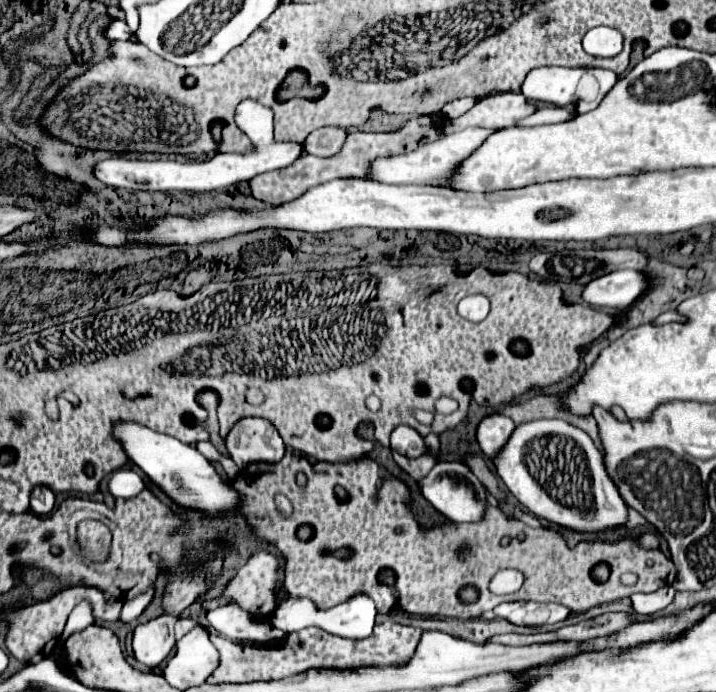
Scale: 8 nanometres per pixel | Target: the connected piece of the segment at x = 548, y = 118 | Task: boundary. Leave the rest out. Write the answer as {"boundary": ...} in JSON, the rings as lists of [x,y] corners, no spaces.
{"boundary":[[[563,105],[563,107],[545,107],[529,115],[527,119],[519,121],[519,127],[535,127],[535,125],[551,125],[551,123],[563,123],[577,115],[575,105]]]}

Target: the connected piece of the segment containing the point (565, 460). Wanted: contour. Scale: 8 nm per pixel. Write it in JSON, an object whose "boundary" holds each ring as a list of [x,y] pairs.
{"boundary":[[[533,419],[533,421],[515,425],[511,437],[507,439],[507,445],[491,461],[497,469],[497,475],[501,477],[505,487],[515,495],[515,499],[523,507],[527,507],[531,513],[551,523],[557,523],[561,527],[575,529],[575,531],[599,533],[603,529],[625,525],[627,521],[625,501],[621,499],[619,489],[615,489],[615,483],[607,475],[607,469],[603,465],[603,455],[593,445],[593,439],[583,429],[563,419]]]}

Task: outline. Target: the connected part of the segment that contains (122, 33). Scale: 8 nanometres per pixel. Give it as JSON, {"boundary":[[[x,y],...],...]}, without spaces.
{"boundary":[[[113,19],[111,25],[107,27],[107,39],[111,41],[117,41],[117,39],[131,39],[131,29],[127,27],[125,21],[119,21],[119,19]]]}

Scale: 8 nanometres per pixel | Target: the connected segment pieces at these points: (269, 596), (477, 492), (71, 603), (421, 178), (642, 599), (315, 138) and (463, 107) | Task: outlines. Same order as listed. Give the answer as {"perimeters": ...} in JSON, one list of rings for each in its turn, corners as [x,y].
{"perimeters":[[[[257,551],[247,565],[243,565],[235,579],[229,581],[221,599],[203,601],[203,609],[211,611],[217,605],[237,603],[247,611],[259,611],[259,615],[271,615],[277,607],[277,567],[279,561],[269,551]]],[[[459,461],[438,462],[431,473],[419,483],[423,497],[447,519],[451,521],[477,521],[481,511],[485,511],[485,493],[479,479],[471,473],[470,468]]],[[[73,587],[73,589],[67,589],[67,591],[61,591],[59,595],[53,595],[49,597],[47,601],[41,601],[37,605],[31,605],[31,607],[23,607],[23,609],[13,609],[7,613],[7,621],[11,623],[9,625],[9,633],[7,633],[7,649],[11,651],[11,655],[15,659],[19,659],[21,663],[29,665],[29,663],[39,663],[41,659],[49,657],[57,643],[59,643],[59,637],[63,633],[63,627],[65,627],[65,621],[69,617],[69,613],[85,599],[91,599],[91,607],[93,607],[93,617],[96,620],[115,622],[119,620],[120,611],[123,603],[107,604],[103,599],[103,593],[93,587]]],[[[469,127],[459,133],[451,133],[443,139],[437,139],[429,145],[421,145],[419,149],[405,153],[405,155],[395,155],[395,157],[385,157],[377,159],[371,163],[371,177],[381,183],[415,183],[415,185],[441,185],[449,183],[449,179],[457,173],[459,165],[463,159],[467,159],[489,135],[493,129],[481,129],[481,127]]],[[[657,589],[653,593],[633,593],[631,607],[641,615],[655,615],[673,601],[675,589]]],[[[323,127],[323,129],[317,129],[313,131],[307,141],[303,143],[303,149],[311,155],[319,155],[319,157],[329,157],[329,155],[335,155],[343,141],[345,141],[347,133],[345,129],[339,129],[339,127]]],[[[469,97],[454,100],[442,108],[441,114],[449,119],[455,119],[471,109],[475,103],[476,100]]]]}

